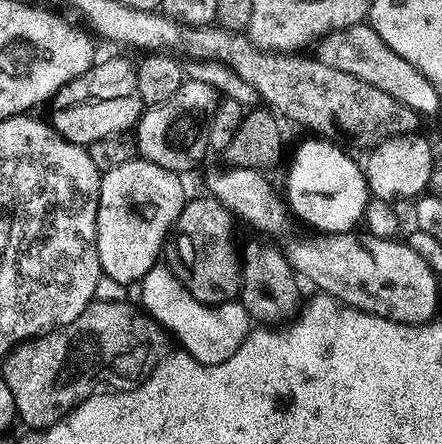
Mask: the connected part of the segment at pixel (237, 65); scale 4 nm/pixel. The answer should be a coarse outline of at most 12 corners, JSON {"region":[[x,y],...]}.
{"region":[[219,26],[192,30],[285,121],[363,150],[421,117],[308,54],[261,52]]}

